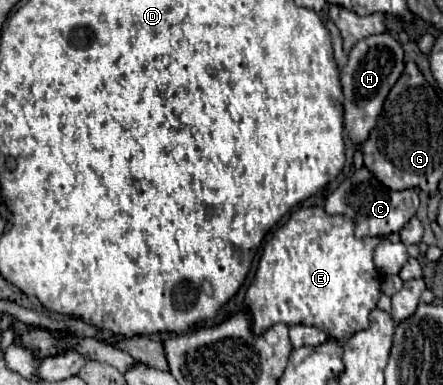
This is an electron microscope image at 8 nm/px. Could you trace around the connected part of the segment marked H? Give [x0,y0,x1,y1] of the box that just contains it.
[340,33,404,143]

